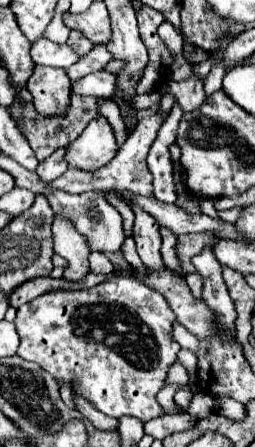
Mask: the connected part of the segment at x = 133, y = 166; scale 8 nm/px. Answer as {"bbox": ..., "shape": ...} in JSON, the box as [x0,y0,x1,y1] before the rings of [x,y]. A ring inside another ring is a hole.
{"bbox":[90,114,164,196],"shape":[[[152,114],[144,120],[138,122],[136,130],[128,136],[128,140],[120,146],[116,158],[112,158],[104,168],[102,172],[94,174],[90,178],[90,188],[94,192],[110,192],[110,190],[134,190],[138,194],[146,194],[150,196],[152,194],[152,174],[146,166],[146,156],[148,156],[148,148],[152,146],[154,138],[156,138],[156,132],[158,132],[158,126],[164,122],[164,116],[158,116],[158,114]]]}

